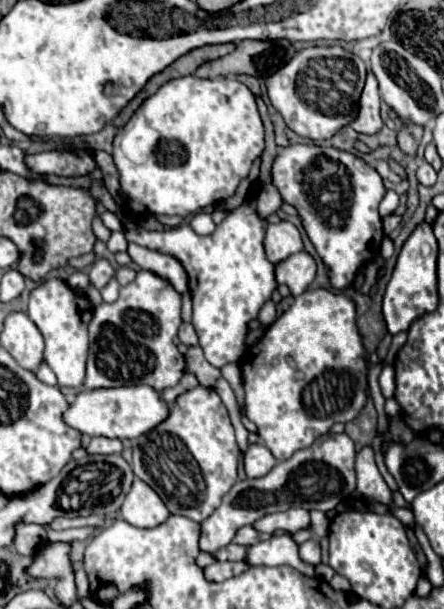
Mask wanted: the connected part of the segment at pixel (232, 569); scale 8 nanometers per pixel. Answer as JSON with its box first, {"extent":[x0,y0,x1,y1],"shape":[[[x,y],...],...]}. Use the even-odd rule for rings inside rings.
{"extent":[203,561,249,583],"shape":[[[215,561],[213,565],[209,565],[209,567],[203,569],[203,575],[205,575],[207,581],[221,583],[221,581],[225,581],[225,579],[229,579],[229,577],[241,575],[241,573],[247,571],[247,569],[249,569],[249,565],[247,565],[245,561],[237,561],[237,563],[231,563],[231,561],[219,563],[219,561]]]}

